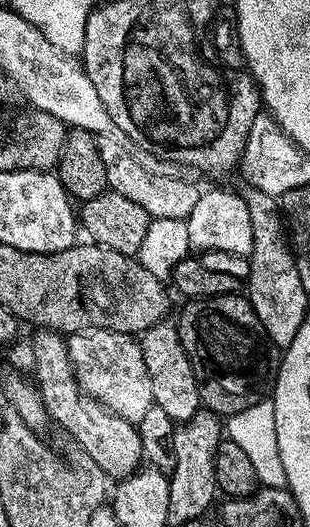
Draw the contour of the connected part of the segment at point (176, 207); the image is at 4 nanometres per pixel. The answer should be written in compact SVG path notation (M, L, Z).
M101 136L99 143L102 164L106 166L108 189L111 192L126 195L126 199L138 203L138 207L146 210L149 218L152 219L178 219L182 221L190 215L190 211L194 211L194 203L198 203L202 192L201 186L196 186L192 181L183 181L183 176L180 175L163 177L146 171L146 167L142 167L140 157L136 155L132 157L133 150L119 136Z

